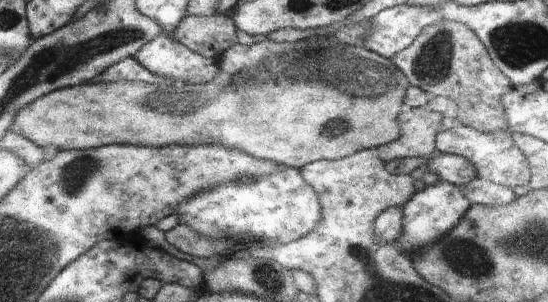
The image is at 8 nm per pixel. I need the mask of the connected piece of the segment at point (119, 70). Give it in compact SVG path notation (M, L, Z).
M123 58L119 62L115 62L113 66L105 68L101 72L101 76L97 76L92 82L117 82L117 80L127 80L127 82L141 80L141 82L149 82L149 84L157 84L157 82L165 84L165 80L168 82L166 78L151 74L149 69L143 68L135 58Z

